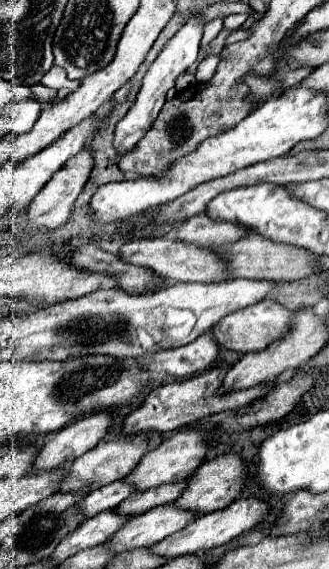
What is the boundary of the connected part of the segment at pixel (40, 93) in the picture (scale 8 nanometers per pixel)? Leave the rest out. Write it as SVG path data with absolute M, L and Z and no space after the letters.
M40 83L38 85L34 85L34 87L30 87L32 89L32 97L36 99L36 101L40 101L40 103L52 103L54 99L56 99L56 91L54 89L48 89L48 87L42 87Z

